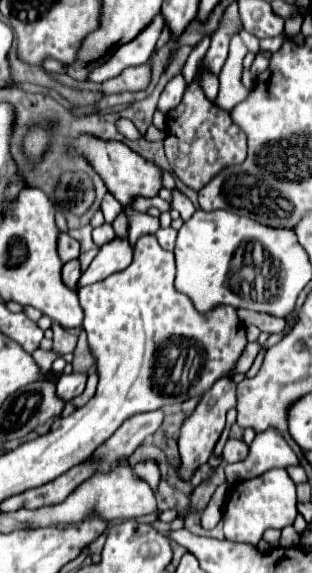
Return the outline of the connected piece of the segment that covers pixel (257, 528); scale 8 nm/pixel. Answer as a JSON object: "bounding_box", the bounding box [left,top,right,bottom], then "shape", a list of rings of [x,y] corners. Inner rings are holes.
{"bounding_box":[222,469,296,545],"shape":[[[272,469],[264,475],[242,479],[228,491],[228,503],[224,507],[222,523],[224,523],[224,535],[230,541],[240,543],[252,543],[256,545],[262,539],[262,533],[268,527],[284,529],[286,525],[292,525],[296,519],[296,485],[290,479],[290,475],[284,469]]]}

